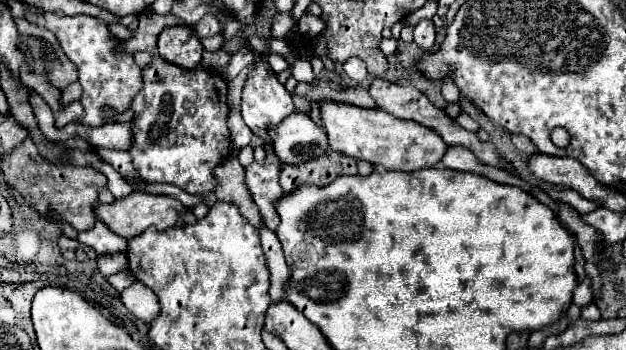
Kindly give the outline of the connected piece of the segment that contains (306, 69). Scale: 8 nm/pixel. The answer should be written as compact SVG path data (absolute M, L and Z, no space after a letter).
M298 59L291 65L292 76L298 81L310 83L315 78L309 61Z

